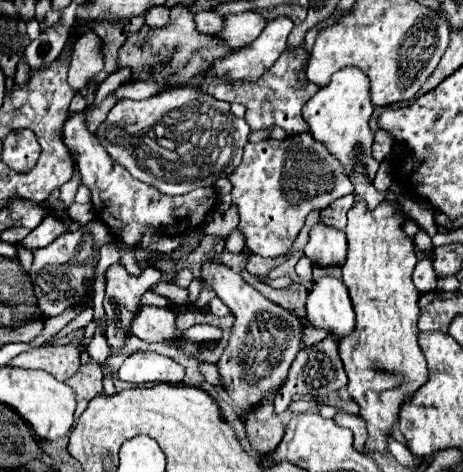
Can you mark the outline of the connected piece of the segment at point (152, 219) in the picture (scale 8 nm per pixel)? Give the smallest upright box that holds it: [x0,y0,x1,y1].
[63,112,217,246]

